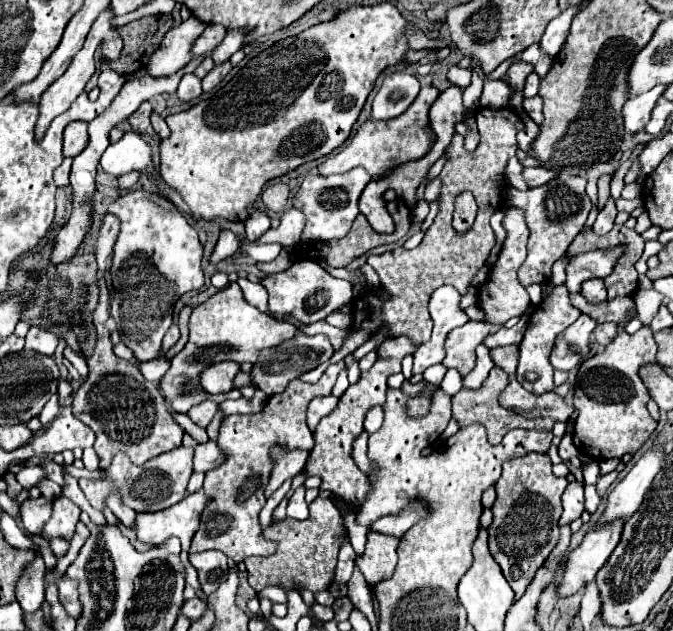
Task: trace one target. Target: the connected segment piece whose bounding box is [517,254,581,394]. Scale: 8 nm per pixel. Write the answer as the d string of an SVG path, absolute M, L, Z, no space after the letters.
M574 254L562 256L552 267L552 274L550 281L555 288L553 288L553 294L543 300L531 320L529 320L529 326L527 326L527 332L523 336L523 342L521 342L521 356L519 356L519 366L517 366L517 380L523 384L525 390L533 392L533 394L545 394L549 390L553 390L553 366L549 364L549 354L553 350L553 342L555 338L559 336L559 332L563 332L581 312L577 308L571 306L569 302L569 292L565 286L557 286L564 284L566 278L564 278L565 268L570 260L574 257Z

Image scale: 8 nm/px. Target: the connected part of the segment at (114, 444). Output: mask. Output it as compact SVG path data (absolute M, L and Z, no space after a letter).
M113 214L105 216L101 226L101 236L95 246L97 264L99 264L99 286L101 286L99 306L93 312L93 324L97 328L97 346L93 356L87 360L89 376L73 394L73 404L71 404L73 416L95 432L95 452L99 456L99 468L107 468L107 464L111 464L113 456L119 452L127 454L135 466L141 466L147 460L181 446L181 438L183 438L183 428L169 414L163 394L143 378L135 362L115 356L109 330L105 328L105 322L109 318L109 294L103 280L103 272L105 272L105 262L113 252L113 244L117 240L119 230L119 218Z

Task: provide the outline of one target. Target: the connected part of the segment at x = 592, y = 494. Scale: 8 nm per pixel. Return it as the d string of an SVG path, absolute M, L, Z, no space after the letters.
M585 486L585 508L587 508L587 512L593 514L597 510L599 502L601 502L601 498L599 498L595 486Z

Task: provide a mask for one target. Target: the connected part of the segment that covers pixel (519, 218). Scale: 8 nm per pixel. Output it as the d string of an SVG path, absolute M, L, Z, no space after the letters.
M508 207L503 219L503 226L506 229L506 239L501 246L501 252L491 266L489 278L479 286L479 306L481 312L485 314L485 324L505 324L513 316L523 316L527 306L531 304L527 290L521 286L517 278L517 270L525 260L527 254L527 243L529 238L529 229L527 227L523 211L516 207Z

